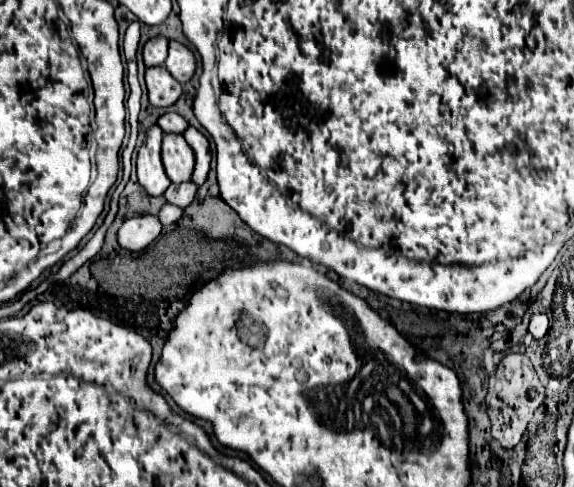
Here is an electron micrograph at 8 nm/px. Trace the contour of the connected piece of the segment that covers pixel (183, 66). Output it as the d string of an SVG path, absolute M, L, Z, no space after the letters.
M172 40L164 66L168 68L168 72L178 82L186 84L194 76L194 72L196 72L196 56L194 56L194 52L190 48L186 48L184 44Z

